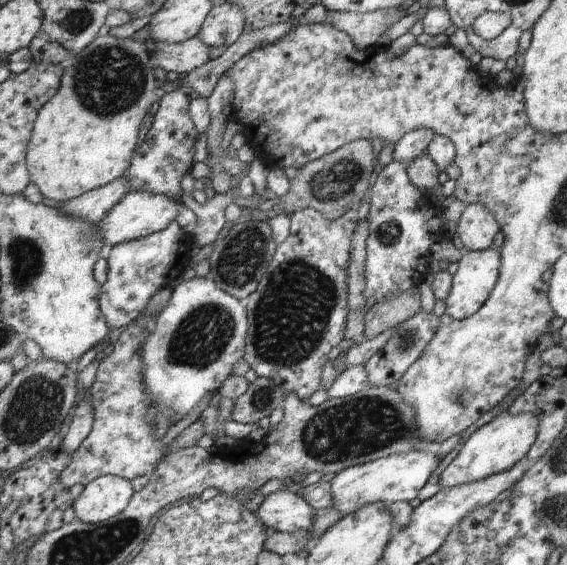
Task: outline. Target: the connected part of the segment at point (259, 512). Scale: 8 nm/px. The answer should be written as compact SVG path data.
M281 488L265 496L254 512L259 522L276 532L311 530L314 508L291 489Z

